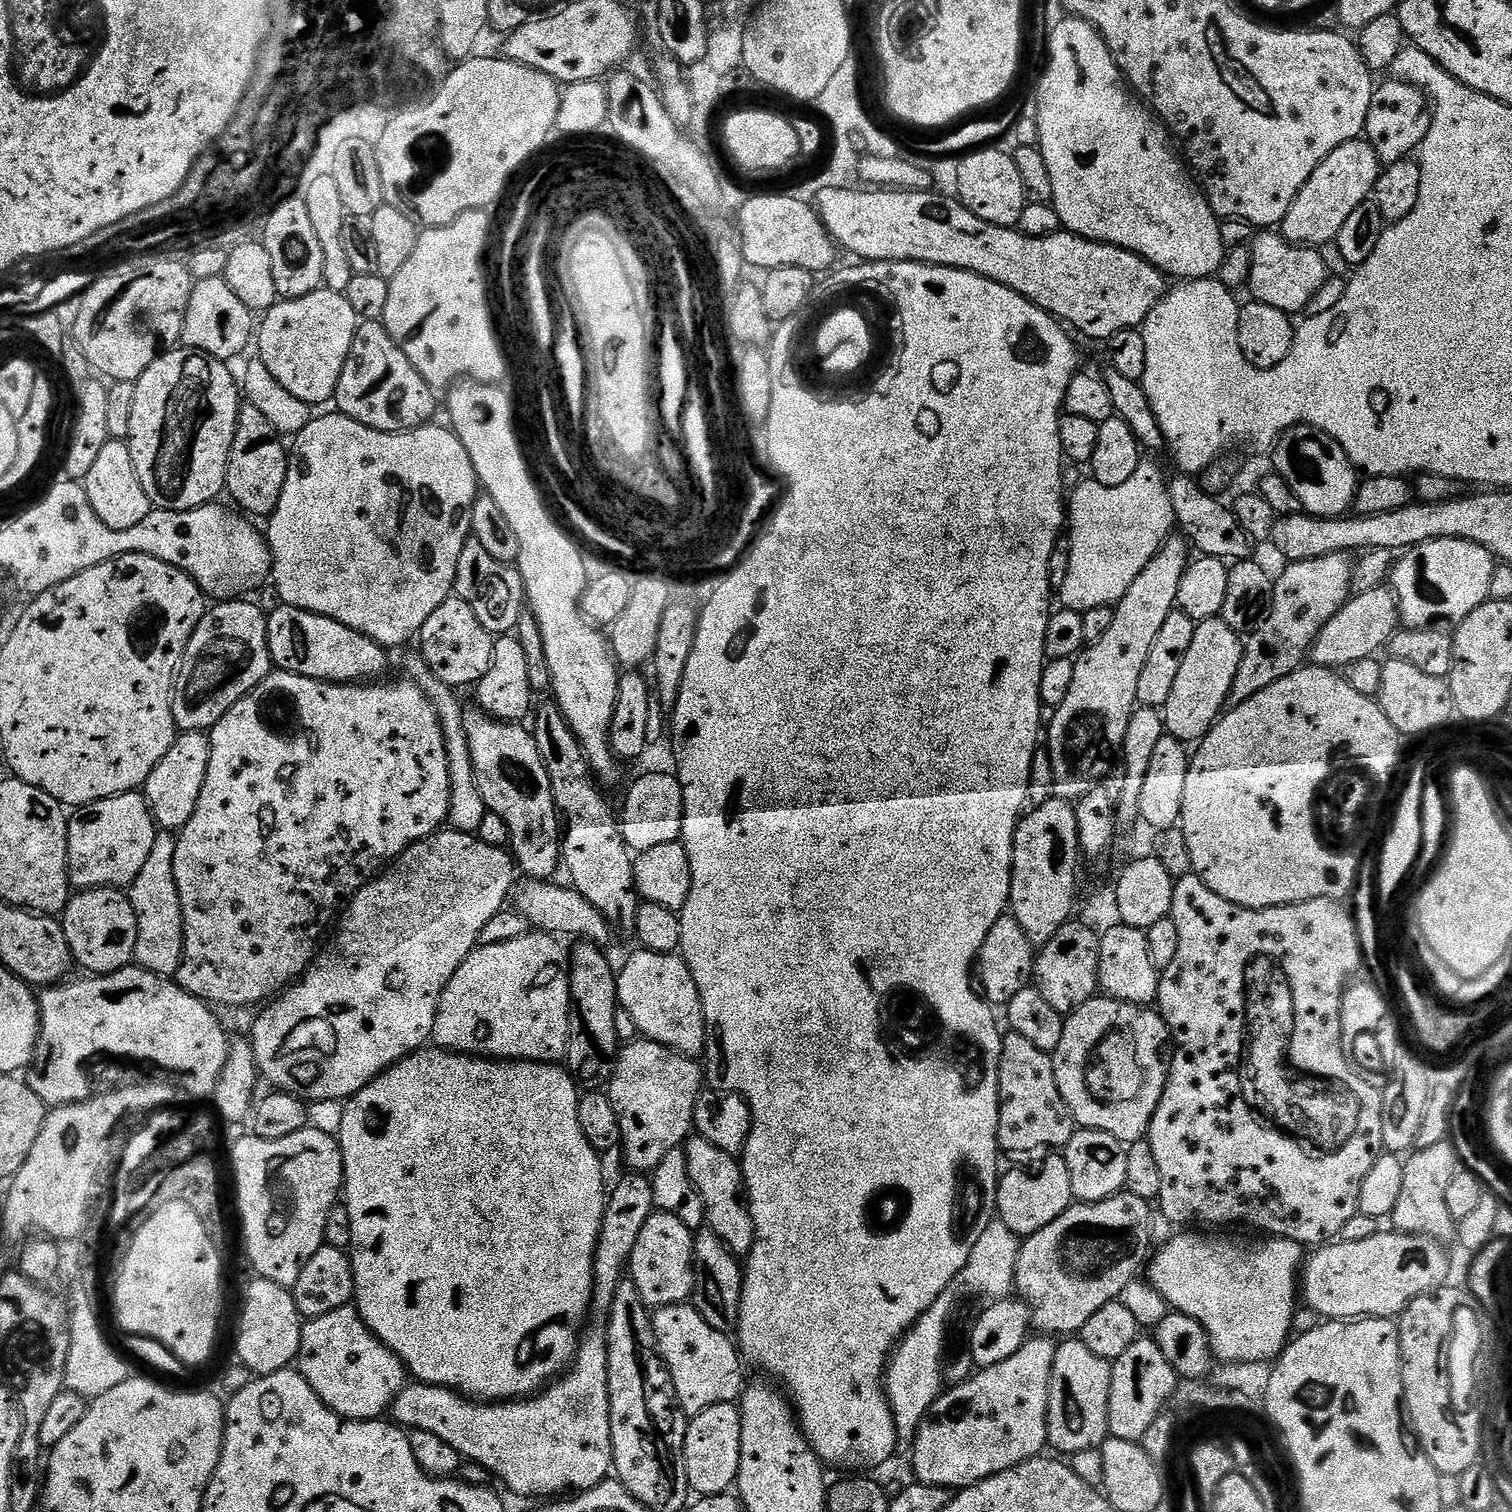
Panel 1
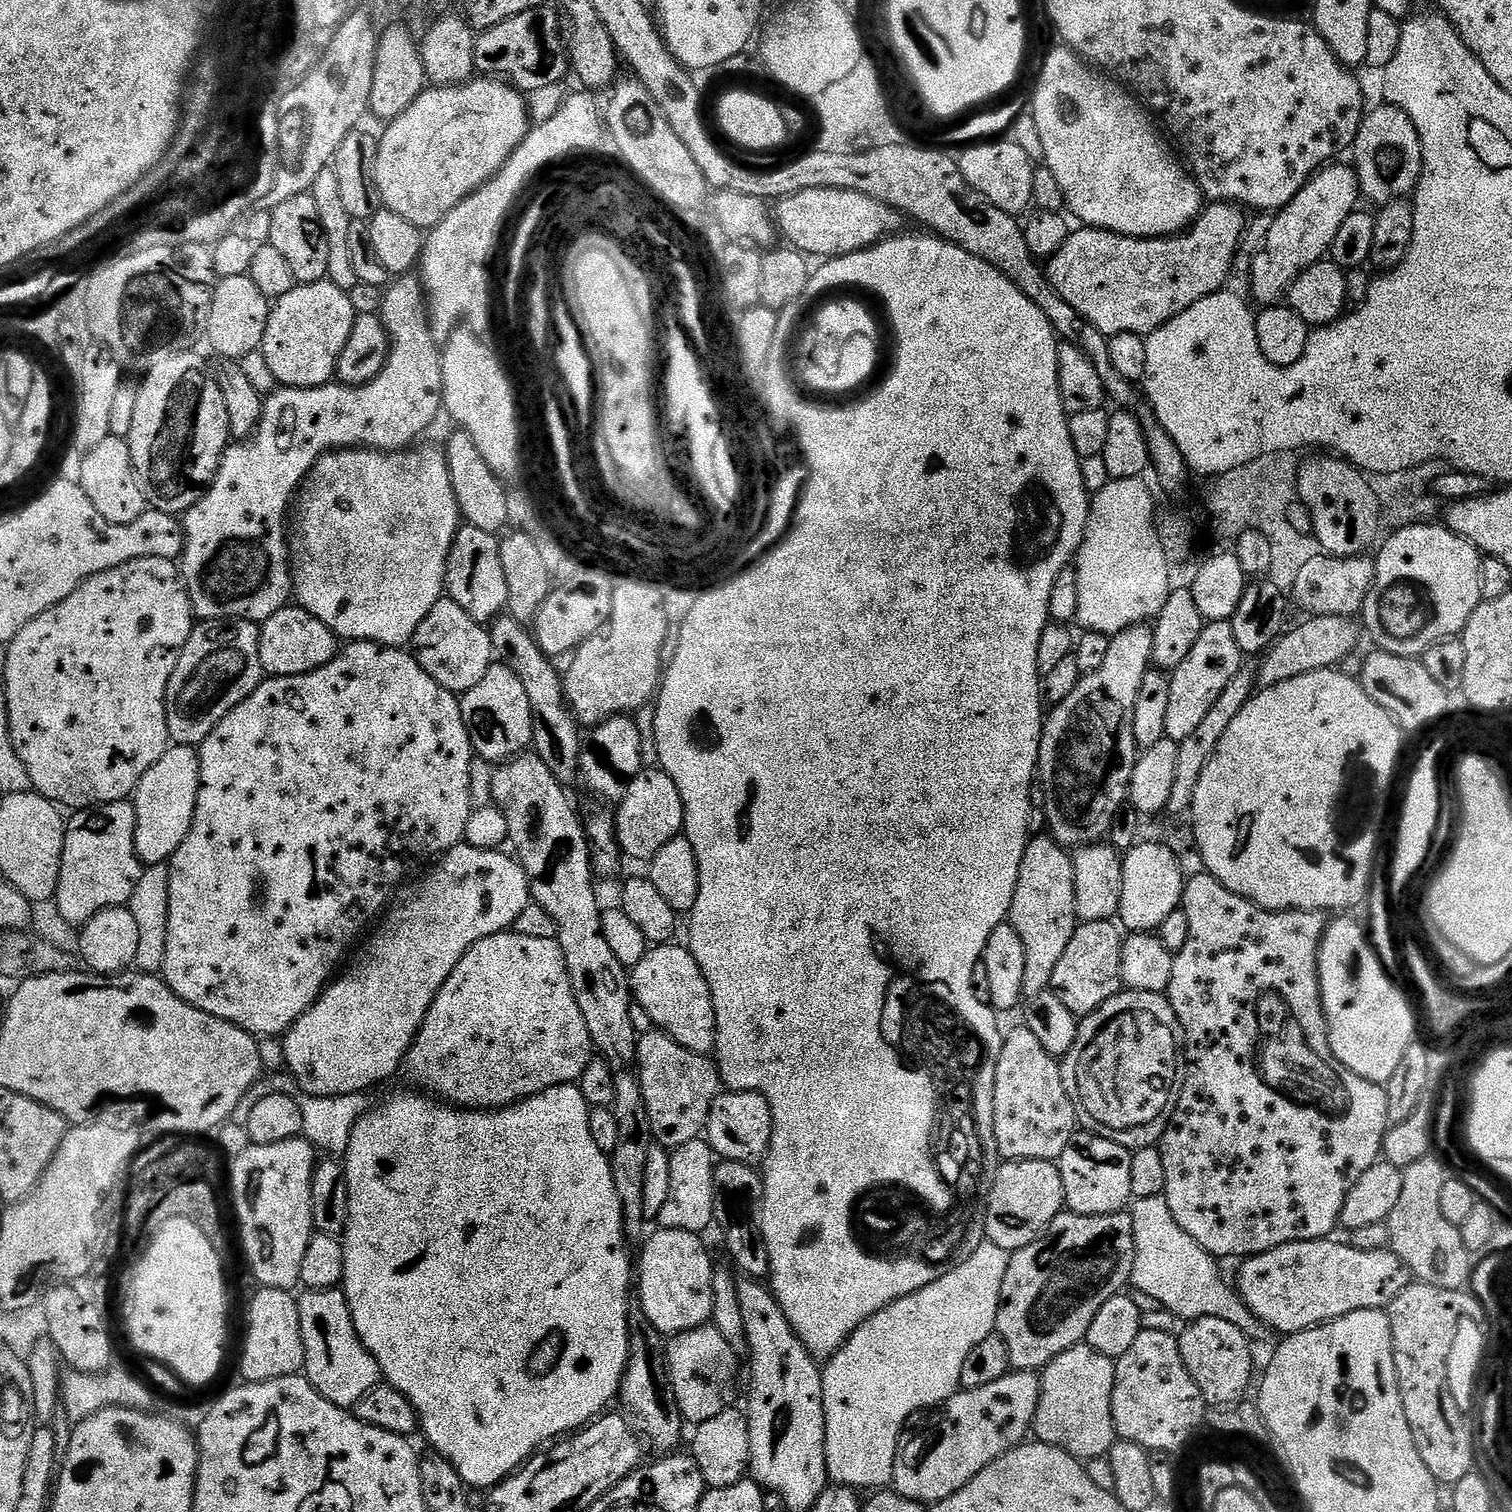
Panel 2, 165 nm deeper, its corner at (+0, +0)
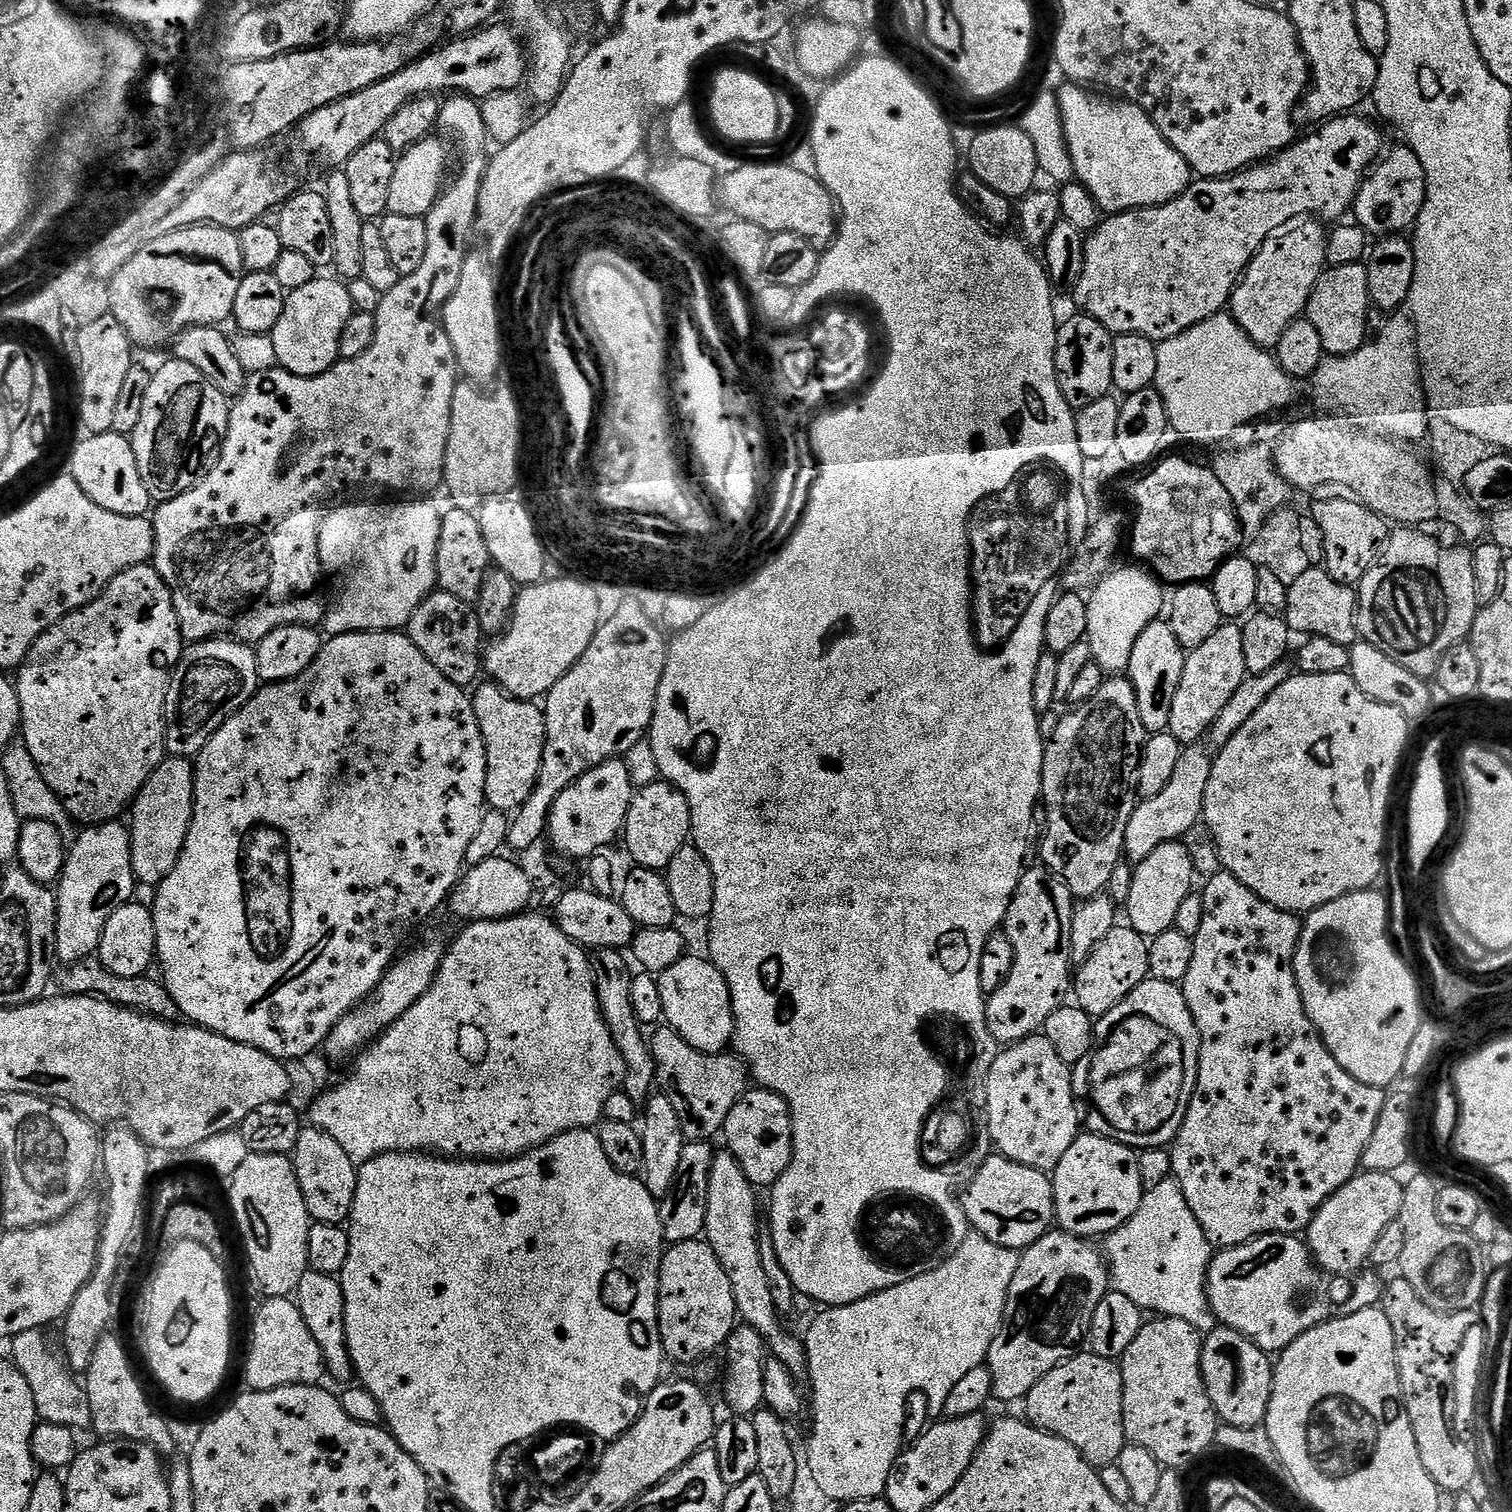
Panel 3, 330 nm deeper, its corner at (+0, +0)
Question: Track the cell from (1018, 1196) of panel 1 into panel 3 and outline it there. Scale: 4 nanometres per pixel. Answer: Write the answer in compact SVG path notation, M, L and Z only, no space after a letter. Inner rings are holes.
M993 1154L963 1189L962 1203L969 1225L998 1246L1023 1250L1038 1242L1053 1227L1056 1218L1054 1190L1049 1173L1022 1166Z

